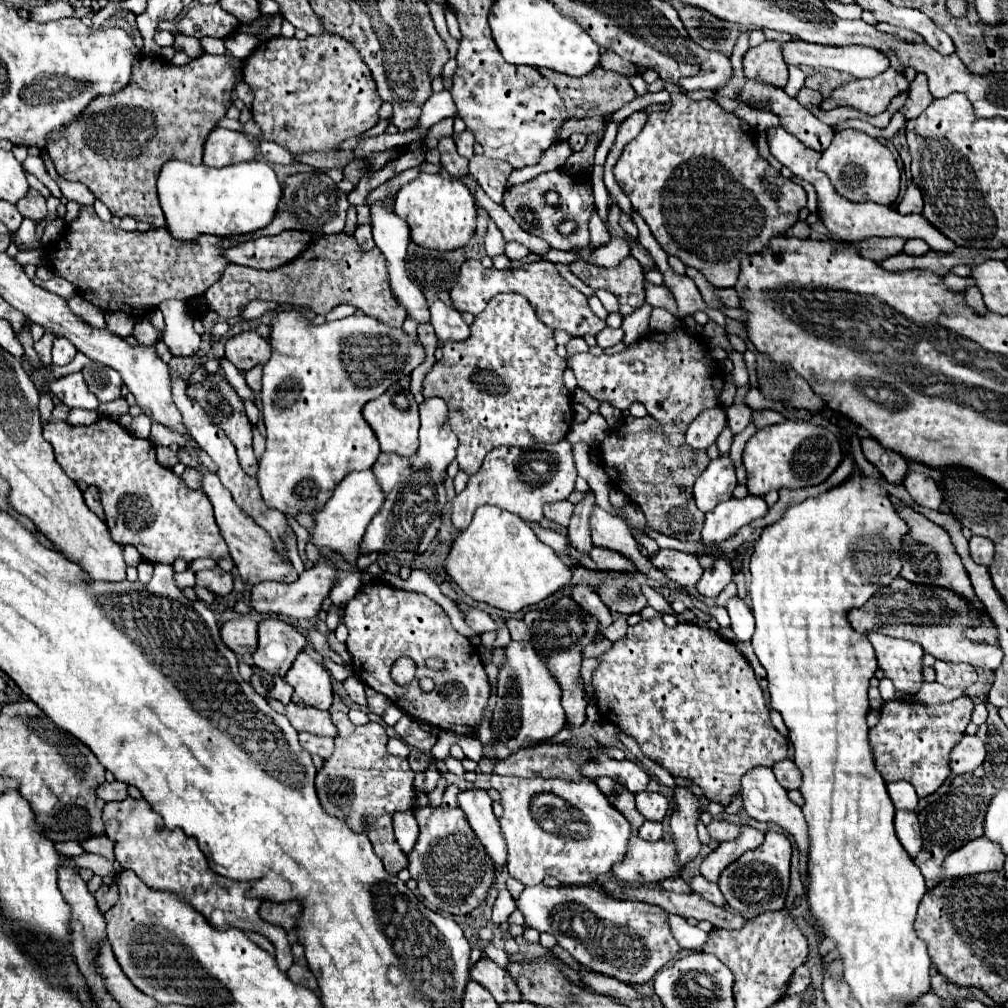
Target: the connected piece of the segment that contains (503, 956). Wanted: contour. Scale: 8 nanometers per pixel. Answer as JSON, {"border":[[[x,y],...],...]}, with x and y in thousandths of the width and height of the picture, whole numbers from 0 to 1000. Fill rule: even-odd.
{"border":[[[485,938],[480,941],[480,944],[485,951],[493,955],[493,957],[502,960],[506,954],[506,950],[501,943],[493,941],[489,938]]]}

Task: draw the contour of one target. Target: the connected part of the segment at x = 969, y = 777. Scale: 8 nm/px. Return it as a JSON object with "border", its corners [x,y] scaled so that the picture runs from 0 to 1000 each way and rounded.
{"border":[[[969,761],[965,767],[945,771],[941,785],[912,807],[916,841],[908,850],[907,855],[916,866],[922,882],[926,882],[934,874],[938,850],[949,844],[951,840],[955,840],[957,836],[965,834],[967,830],[975,828],[975,814],[977,814],[977,807],[985,789],[987,789],[987,781],[983,781],[981,773],[977,771],[975,761]]]}

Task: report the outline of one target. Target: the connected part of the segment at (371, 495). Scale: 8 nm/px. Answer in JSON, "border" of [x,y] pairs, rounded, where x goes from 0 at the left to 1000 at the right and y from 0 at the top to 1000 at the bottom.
{"border":[[[366,465],[344,471],[344,475],[340,475],[340,479],[336,479],[336,483],[332,485],[330,493],[320,501],[320,505],[311,511],[313,521],[307,525],[309,539],[320,545],[336,547],[340,553],[344,553],[346,561],[352,563],[354,541],[358,539],[364,521],[368,519],[378,501],[380,489],[376,489],[376,479],[372,479],[372,471]]]}

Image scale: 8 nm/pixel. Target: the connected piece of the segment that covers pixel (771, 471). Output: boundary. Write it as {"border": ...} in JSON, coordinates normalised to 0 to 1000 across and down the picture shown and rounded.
{"border":[[[781,416],[773,422],[753,426],[739,441],[737,459],[741,465],[741,485],[757,493],[765,485],[791,485],[816,479],[836,457],[836,447],[828,430],[803,418]]]}

